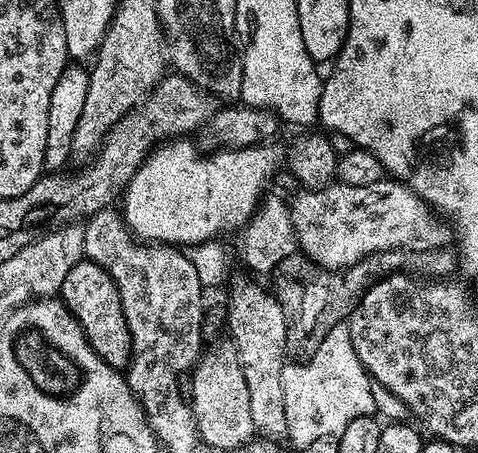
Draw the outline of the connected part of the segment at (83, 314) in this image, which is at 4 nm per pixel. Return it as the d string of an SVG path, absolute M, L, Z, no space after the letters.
M81 259L74 267L70 267L58 297L79 325L79 332L84 341L88 340L91 352L112 369L127 370L132 340L128 334L126 319L122 315L122 303L116 284L112 282L107 271L93 261Z

